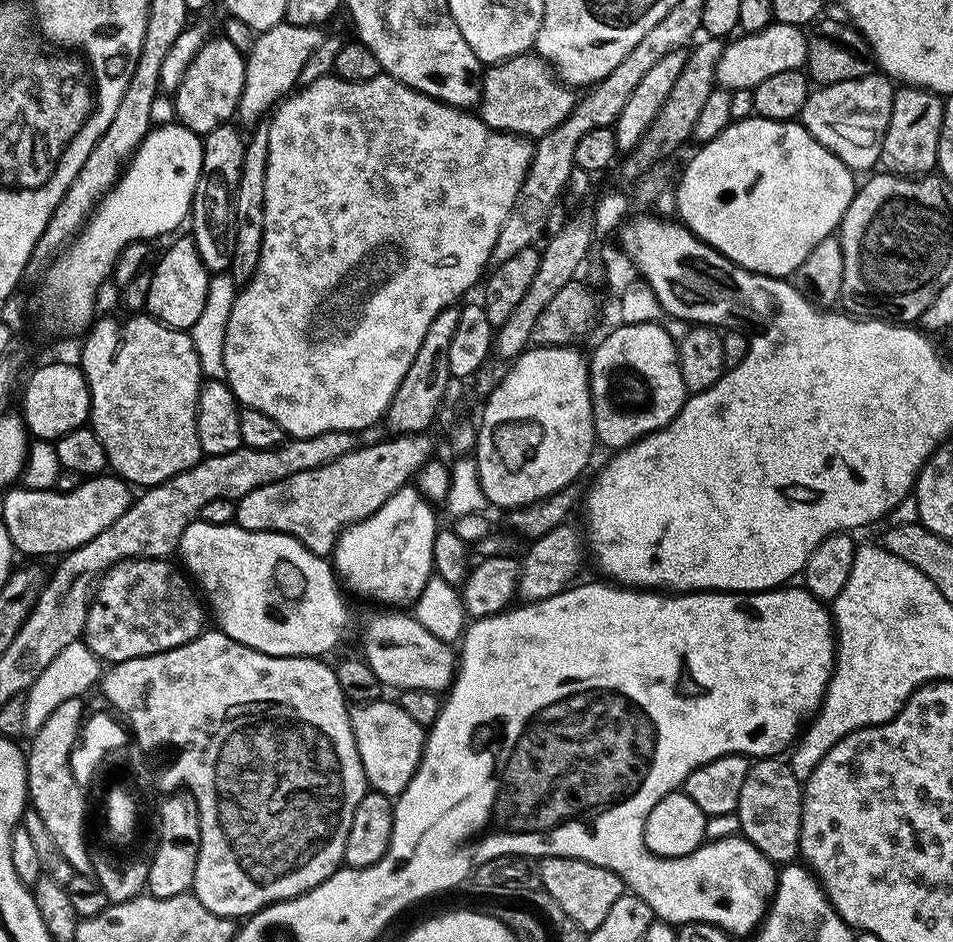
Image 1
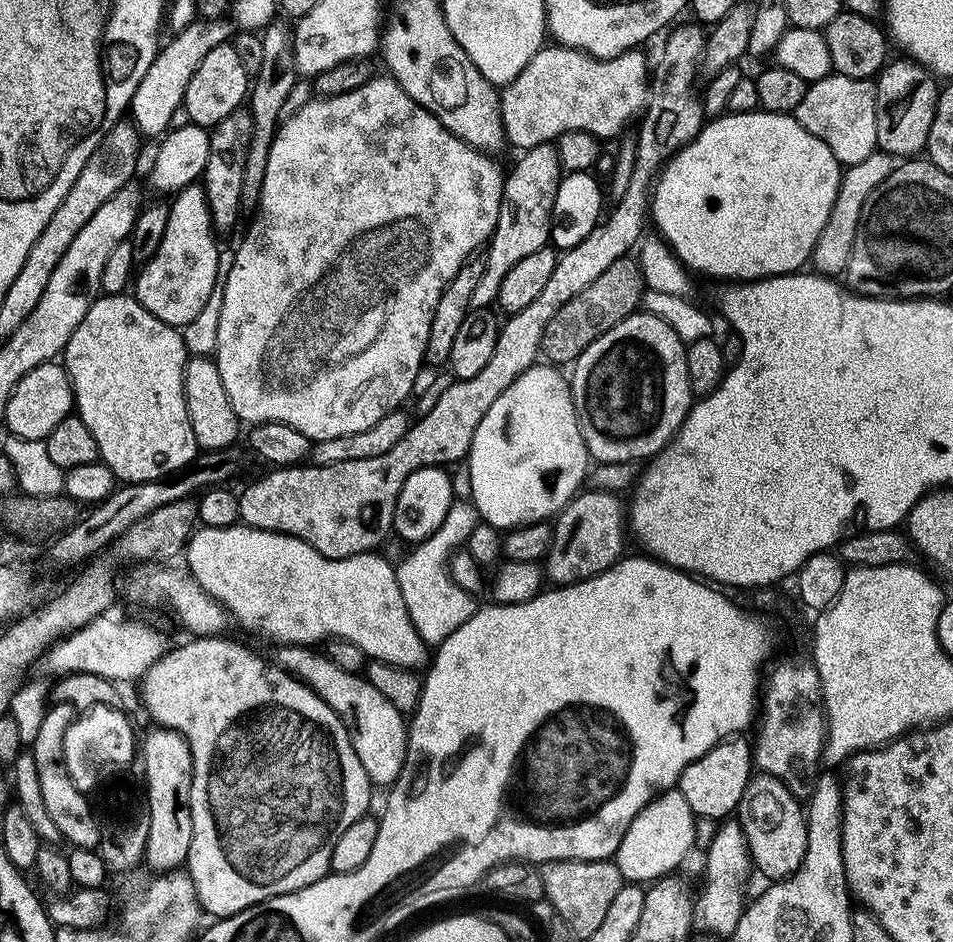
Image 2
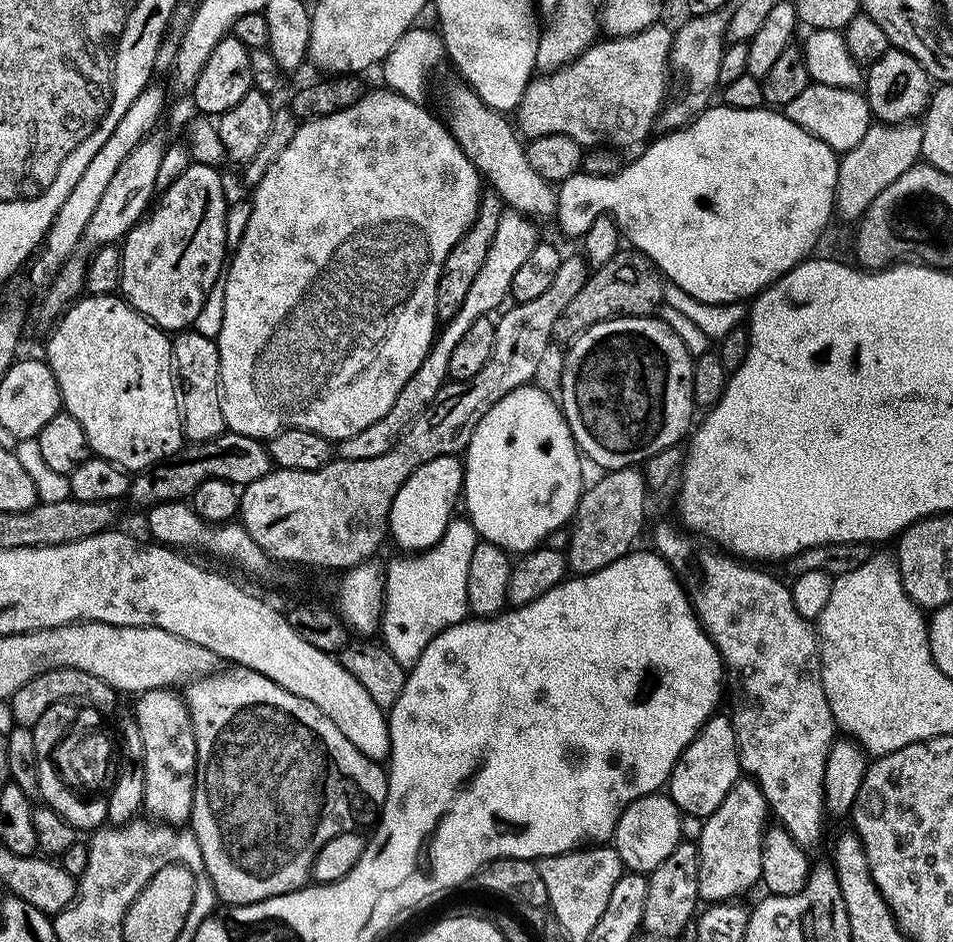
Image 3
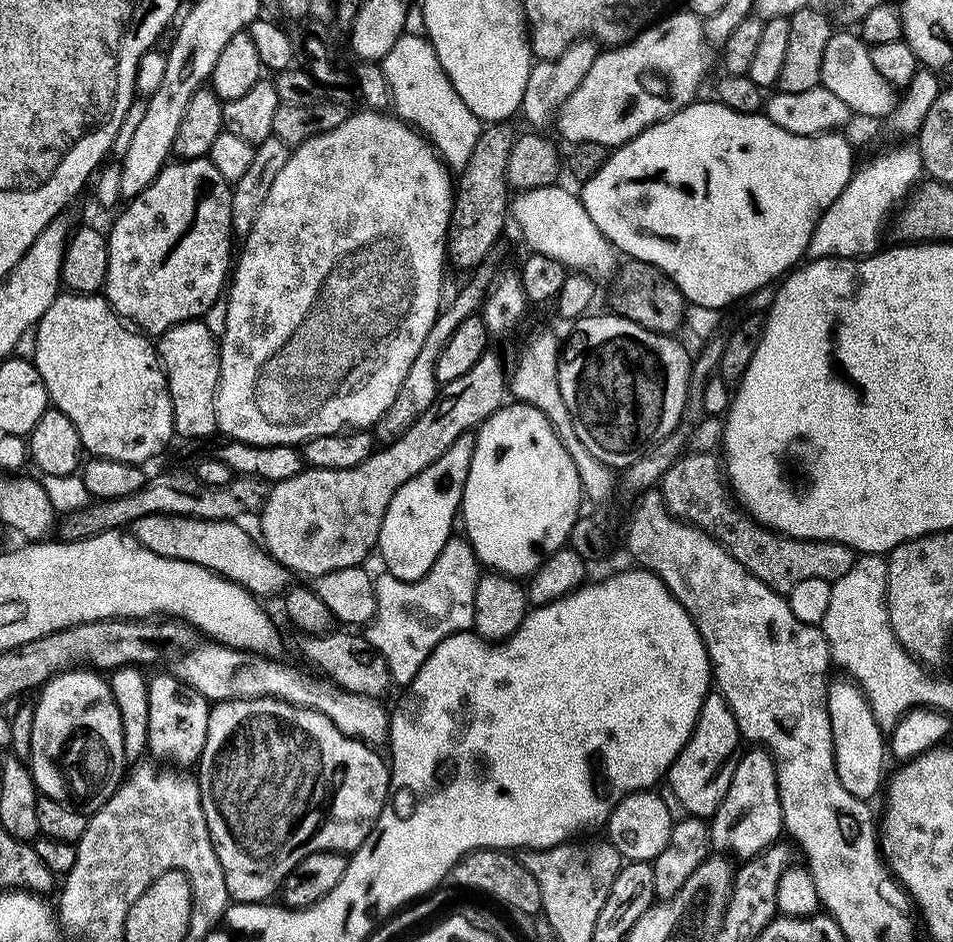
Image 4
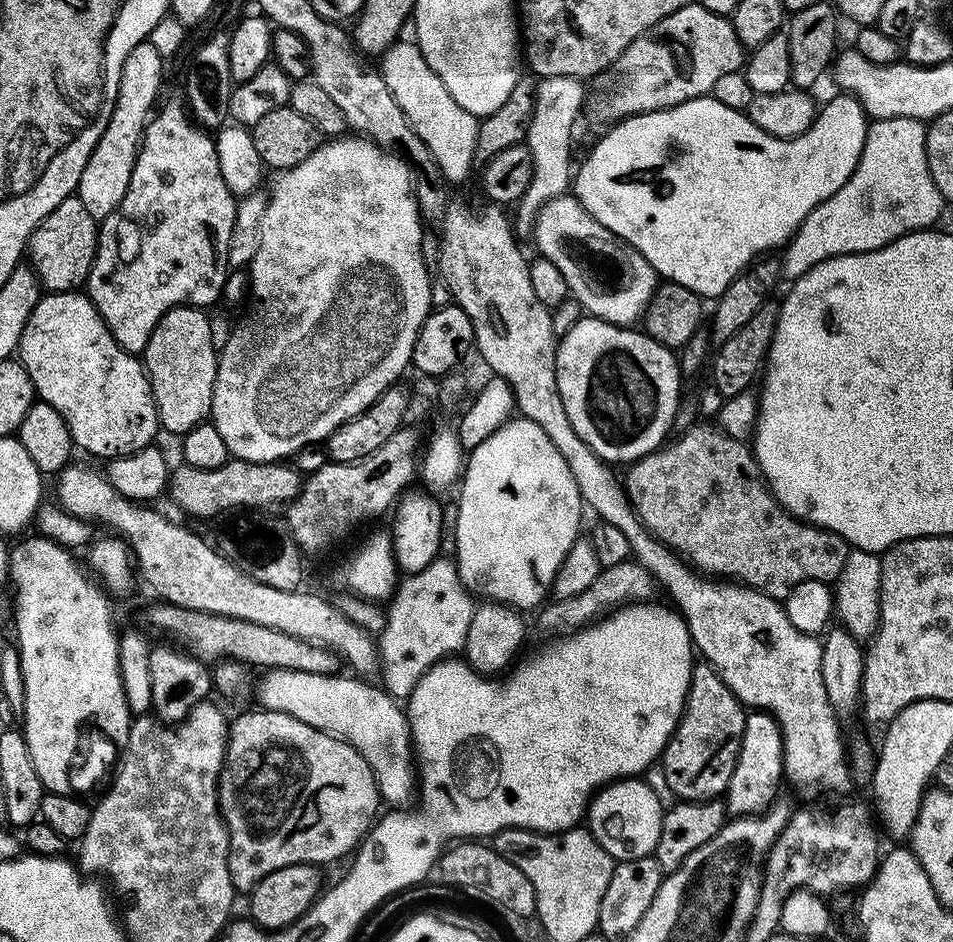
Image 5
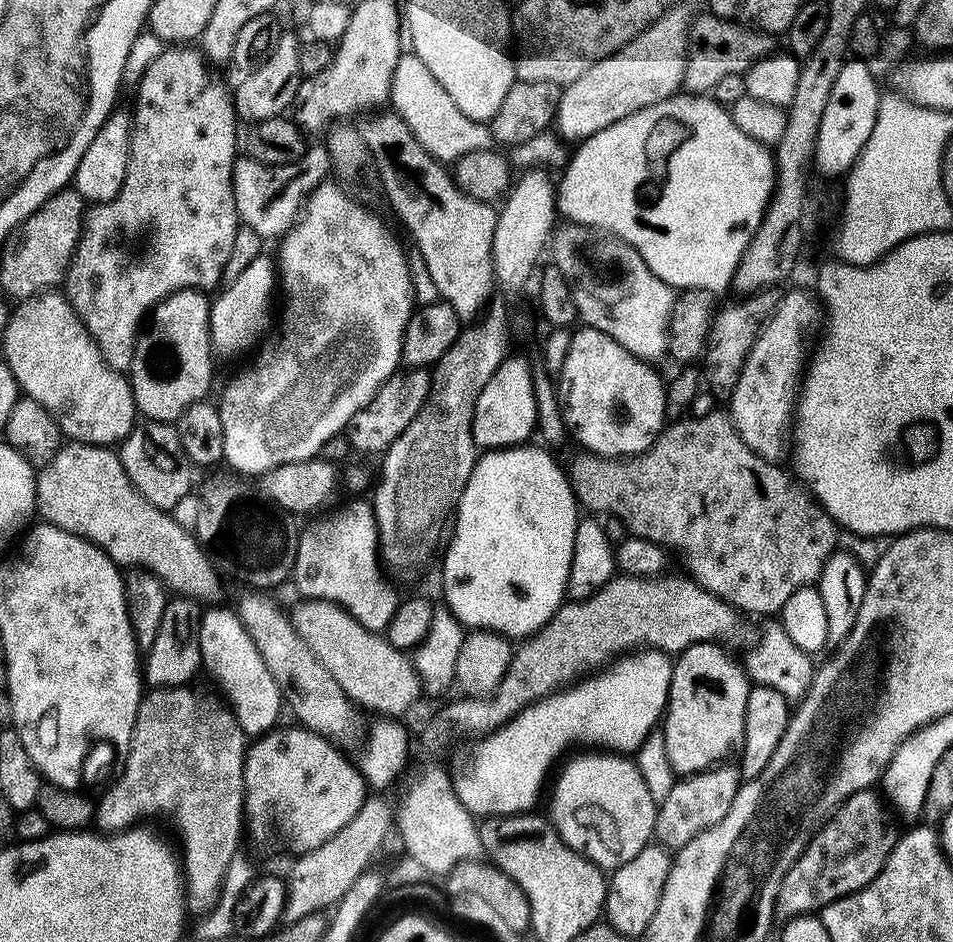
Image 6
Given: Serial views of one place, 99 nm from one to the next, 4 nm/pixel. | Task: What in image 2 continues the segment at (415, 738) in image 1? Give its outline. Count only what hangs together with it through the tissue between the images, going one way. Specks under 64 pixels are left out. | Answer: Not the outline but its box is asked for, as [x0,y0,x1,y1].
[278,646,408,786]

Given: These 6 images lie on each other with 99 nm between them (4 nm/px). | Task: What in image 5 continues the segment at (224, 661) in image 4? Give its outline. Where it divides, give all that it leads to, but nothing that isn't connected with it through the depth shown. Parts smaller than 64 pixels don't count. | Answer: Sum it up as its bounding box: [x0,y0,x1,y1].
[260,668,414,806]

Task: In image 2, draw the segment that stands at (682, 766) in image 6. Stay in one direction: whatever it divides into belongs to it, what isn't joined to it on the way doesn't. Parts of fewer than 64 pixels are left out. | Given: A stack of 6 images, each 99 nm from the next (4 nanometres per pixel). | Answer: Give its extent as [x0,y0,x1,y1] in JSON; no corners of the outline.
[678,738,754,822]

